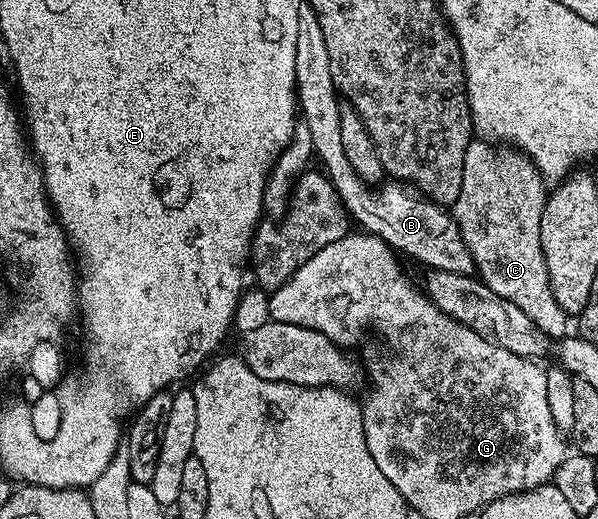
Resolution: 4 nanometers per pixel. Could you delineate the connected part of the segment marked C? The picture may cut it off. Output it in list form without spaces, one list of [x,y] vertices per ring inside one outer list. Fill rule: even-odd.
[[[475,138],[469,150],[465,150],[465,178],[461,178],[461,194],[457,194],[453,215],[465,244],[469,246],[478,279],[489,286],[493,294],[513,302],[513,306],[521,306],[521,310],[525,310],[525,314],[529,314],[529,318],[533,318],[533,322],[537,322],[537,326],[541,326],[549,338],[562,338],[569,332],[569,313],[557,304],[557,298],[553,296],[545,254],[541,250],[541,214],[548,195],[548,181],[543,179],[539,167],[525,153],[510,146]]]

